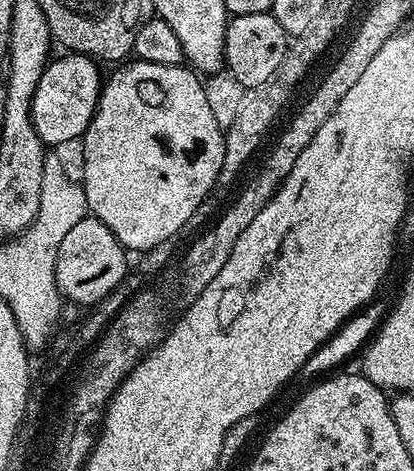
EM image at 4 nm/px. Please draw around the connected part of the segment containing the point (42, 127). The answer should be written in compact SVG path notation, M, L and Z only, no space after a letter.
M76 53L62 54L62 59L54 58L46 67L31 105L35 131L42 143L57 149L60 143L69 143L72 139L80 140L91 125L91 117L97 112L97 102L101 96L103 74L98 60L88 55Z

